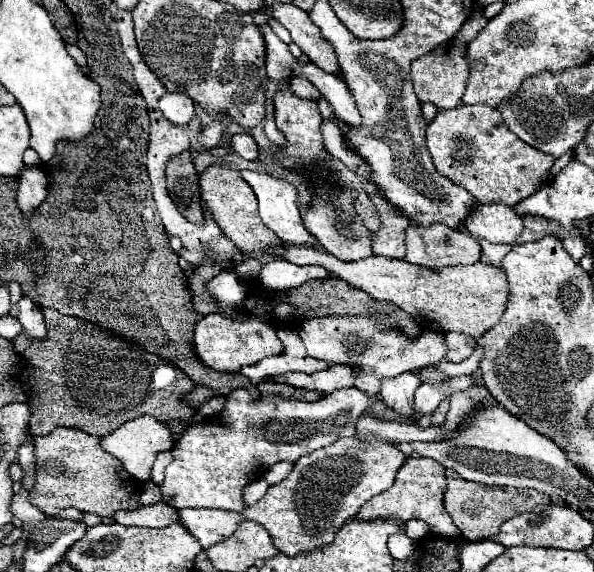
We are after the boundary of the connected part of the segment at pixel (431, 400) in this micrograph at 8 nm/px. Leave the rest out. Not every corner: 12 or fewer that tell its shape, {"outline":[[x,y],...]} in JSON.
{"outline":[[471,374],[445,384],[421,384],[415,416],[433,414],[443,398],[473,386]]}

